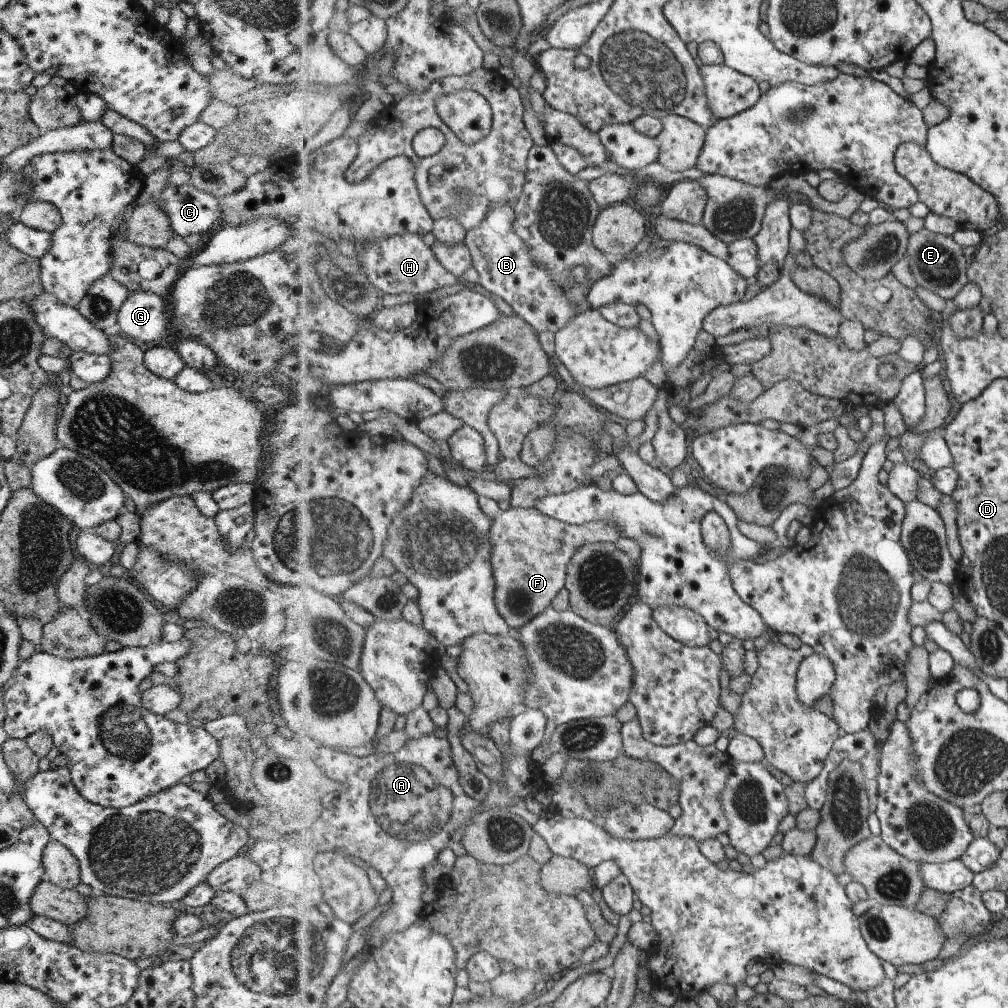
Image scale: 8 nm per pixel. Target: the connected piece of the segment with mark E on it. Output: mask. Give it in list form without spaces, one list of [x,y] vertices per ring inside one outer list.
[[[924,227],[911,234],[906,258],[917,285],[944,300],[953,300],[970,282],[968,279],[970,259],[965,256],[963,247],[957,244],[955,237],[934,233]]]

